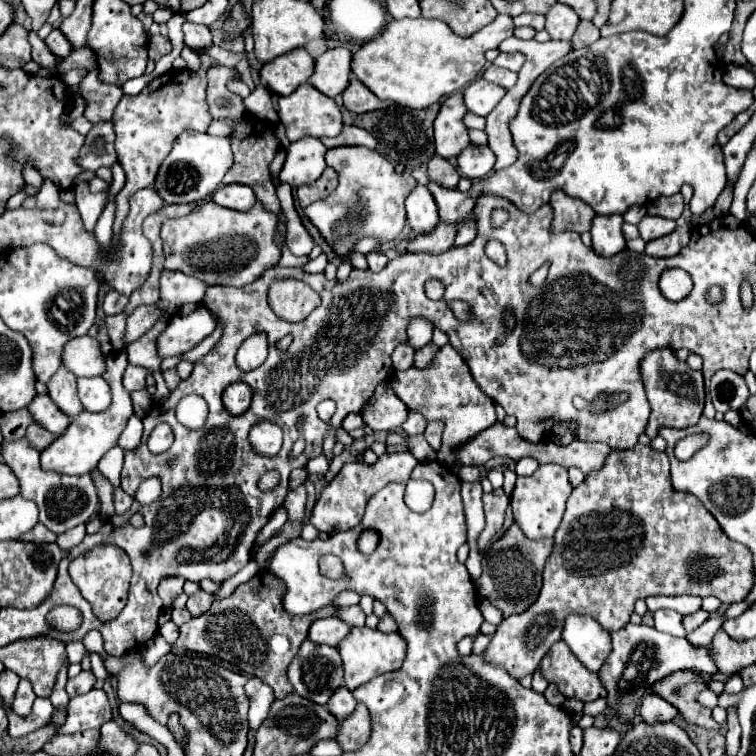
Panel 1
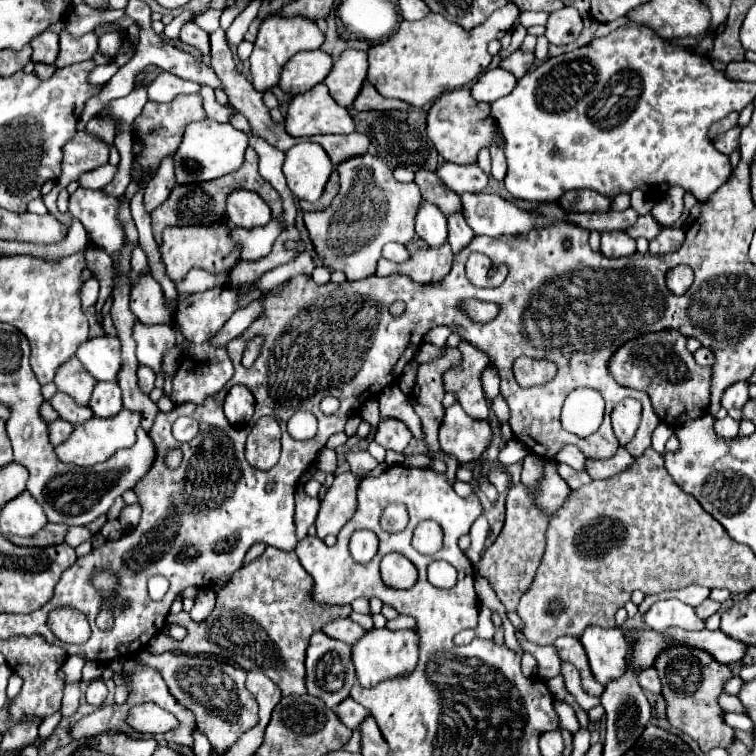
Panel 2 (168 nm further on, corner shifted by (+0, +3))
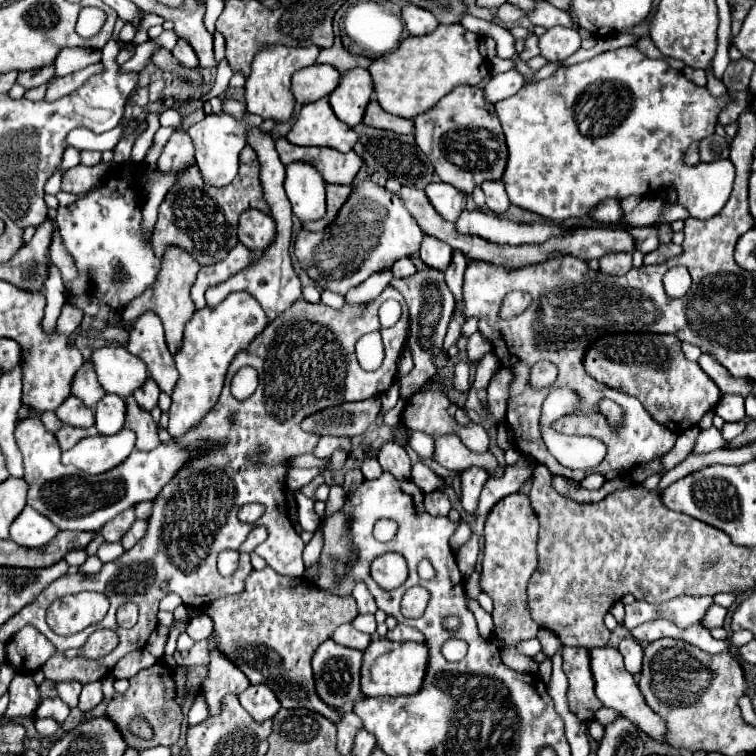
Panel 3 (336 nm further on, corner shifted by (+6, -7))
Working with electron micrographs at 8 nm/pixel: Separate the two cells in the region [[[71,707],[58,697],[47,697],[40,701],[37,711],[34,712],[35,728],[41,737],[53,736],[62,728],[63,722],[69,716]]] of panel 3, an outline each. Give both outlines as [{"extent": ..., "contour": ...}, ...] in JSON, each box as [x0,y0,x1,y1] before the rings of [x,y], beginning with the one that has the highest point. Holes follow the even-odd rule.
[{"extent":[34,697,71,723],"contour":[[[47,697],[40,701],[37,711],[34,712],[35,718],[54,718],[59,723],[65,722],[69,716],[71,707],[58,697]]]},{"extent":[35,718,62,737],"contour":[[[35,718],[35,728],[37,728],[37,732],[39,732],[41,737],[50,737],[53,736],[62,728],[62,724],[54,720],[54,718]]]}]

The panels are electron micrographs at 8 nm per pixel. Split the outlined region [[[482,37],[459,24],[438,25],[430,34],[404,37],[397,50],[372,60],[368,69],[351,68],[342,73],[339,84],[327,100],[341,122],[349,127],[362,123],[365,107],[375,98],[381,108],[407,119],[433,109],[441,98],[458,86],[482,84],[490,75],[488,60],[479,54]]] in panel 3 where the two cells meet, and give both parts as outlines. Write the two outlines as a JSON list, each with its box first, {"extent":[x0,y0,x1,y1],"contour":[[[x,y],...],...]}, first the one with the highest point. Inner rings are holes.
[{"extent":[368,24,490,119],"contour":[[[459,24],[438,25],[430,34],[404,37],[397,50],[372,60],[368,67],[374,98],[381,108],[407,119],[433,109],[441,98],[458,86],[482,84],[490,75],[488,60],[479,54],[482,37]]]},{"extent":[327,68,374,127],"contour":[[[351,68],[342,73],[339,84],[327,100],[341,122],[349,127],[362,123],[365,107],[374,98],[373,83],[366,68]]]}]

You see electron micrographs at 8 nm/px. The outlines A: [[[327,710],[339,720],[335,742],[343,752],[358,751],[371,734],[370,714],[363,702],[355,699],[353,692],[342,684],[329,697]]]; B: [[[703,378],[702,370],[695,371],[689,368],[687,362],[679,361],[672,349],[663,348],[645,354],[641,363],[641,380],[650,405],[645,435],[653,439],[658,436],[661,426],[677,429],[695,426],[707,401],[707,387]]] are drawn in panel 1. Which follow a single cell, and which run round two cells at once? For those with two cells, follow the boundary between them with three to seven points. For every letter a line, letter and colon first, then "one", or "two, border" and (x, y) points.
A: two, border (359, 701), (346, 717), (339, 720)
B: one

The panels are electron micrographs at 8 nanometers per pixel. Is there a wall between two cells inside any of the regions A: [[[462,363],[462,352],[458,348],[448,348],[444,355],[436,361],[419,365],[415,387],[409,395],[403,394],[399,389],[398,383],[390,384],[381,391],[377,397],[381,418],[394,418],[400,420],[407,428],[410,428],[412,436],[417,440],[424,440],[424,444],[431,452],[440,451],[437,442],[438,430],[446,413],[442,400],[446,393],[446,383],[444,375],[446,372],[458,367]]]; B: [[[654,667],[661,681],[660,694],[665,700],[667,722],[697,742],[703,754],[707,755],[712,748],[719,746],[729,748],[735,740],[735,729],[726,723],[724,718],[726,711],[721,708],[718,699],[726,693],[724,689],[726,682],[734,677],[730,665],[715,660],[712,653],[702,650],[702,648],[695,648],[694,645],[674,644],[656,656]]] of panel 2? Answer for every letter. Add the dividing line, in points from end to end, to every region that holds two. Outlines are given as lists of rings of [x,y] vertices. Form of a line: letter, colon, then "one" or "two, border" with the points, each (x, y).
A: two, border (408, 395), (408, 402), (419, 419), (423, 439)
B: one

